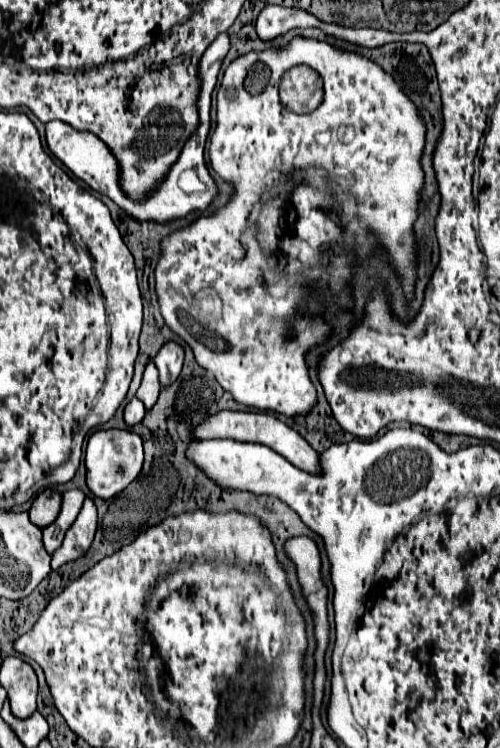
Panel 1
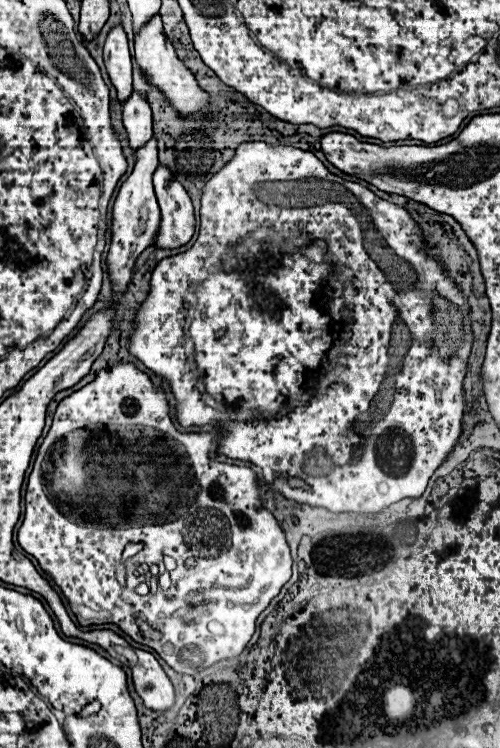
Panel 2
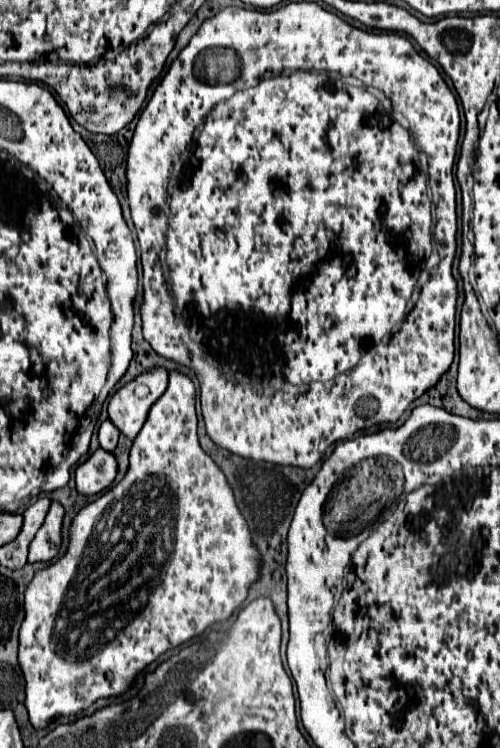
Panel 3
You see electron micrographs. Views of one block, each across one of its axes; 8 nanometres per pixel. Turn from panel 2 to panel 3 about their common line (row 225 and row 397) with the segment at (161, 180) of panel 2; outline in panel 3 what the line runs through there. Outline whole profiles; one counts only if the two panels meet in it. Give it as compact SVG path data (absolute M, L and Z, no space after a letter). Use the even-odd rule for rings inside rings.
M170 370L170 382L166 392L160 396L160 400L150 408L148 420L142 426L140 434L136 436L132 448L130 448L130 468L124 480L118 486L112 486L102 498L88 504L78 512L70 526L70 546L66 554L48 568L34 574L30 588L24 594L24 608L26 618L20 628L20 648L18 648L18 662L26 678L26 708L30 714L30 722L34 728L46 728L52 718L56 716L68 716L76 714L84 708L88 708L98 698L118 696L126 692L138 672L142 672L150 662L154 662L162 652L168 648L174 648L194 636L202 636L210 624L222 622L230 618L230 614L246 600L250 584L258 578L258 550L254 550L250 542L250 532L246 526L246 520L242 518L234 494L224 478L224 474L218 470L218 466L212 462L212 458L200 448L198 436L196 436L196 410L194 410L194 384L192 380L178 372Z

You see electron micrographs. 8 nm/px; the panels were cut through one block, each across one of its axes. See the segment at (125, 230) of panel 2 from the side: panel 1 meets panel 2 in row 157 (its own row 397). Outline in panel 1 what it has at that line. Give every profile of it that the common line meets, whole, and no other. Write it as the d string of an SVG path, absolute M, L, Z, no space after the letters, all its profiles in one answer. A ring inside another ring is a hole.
M150 362L144 370L144 378L142 378L142 384L136 392L136 398L140 402L144 402L146 408L152 408L154 402L158 400L158 394L160 394L160 380L158 380L158 370L156 370L156 364Z

